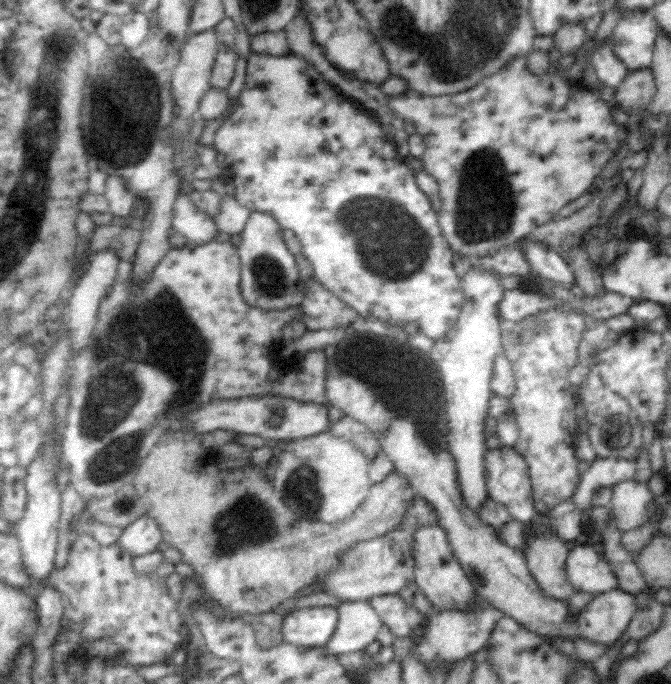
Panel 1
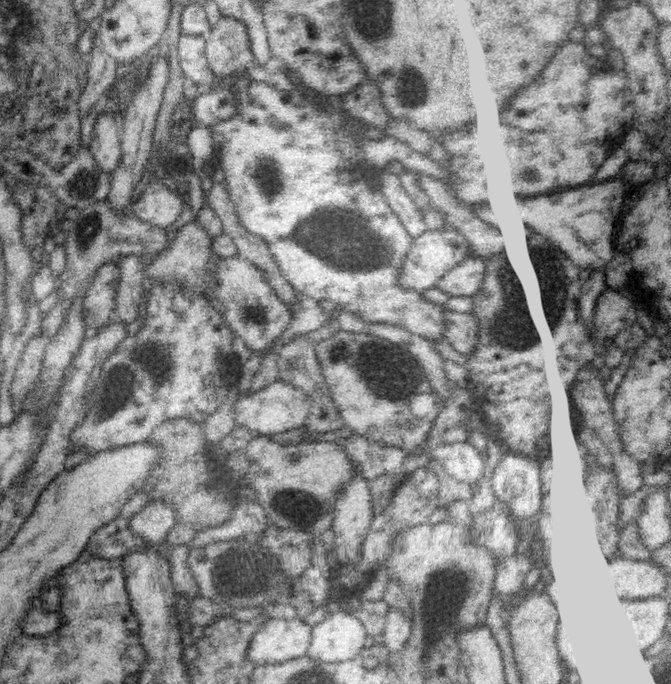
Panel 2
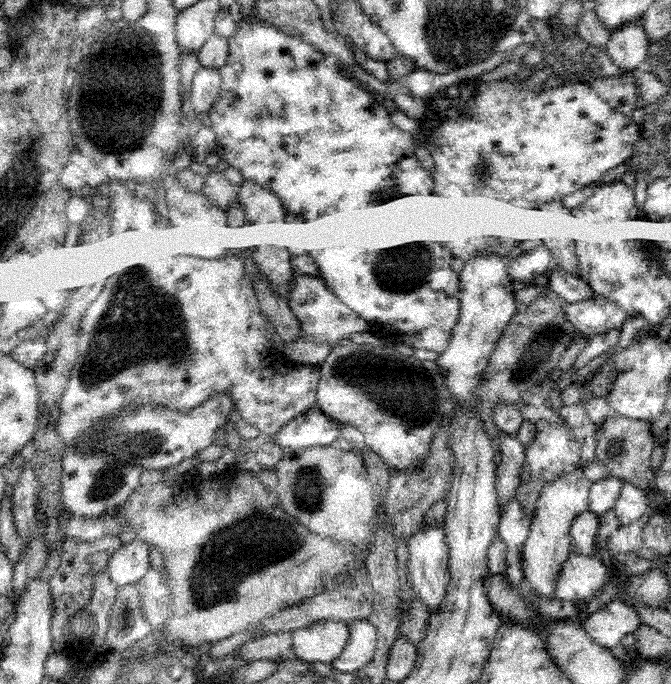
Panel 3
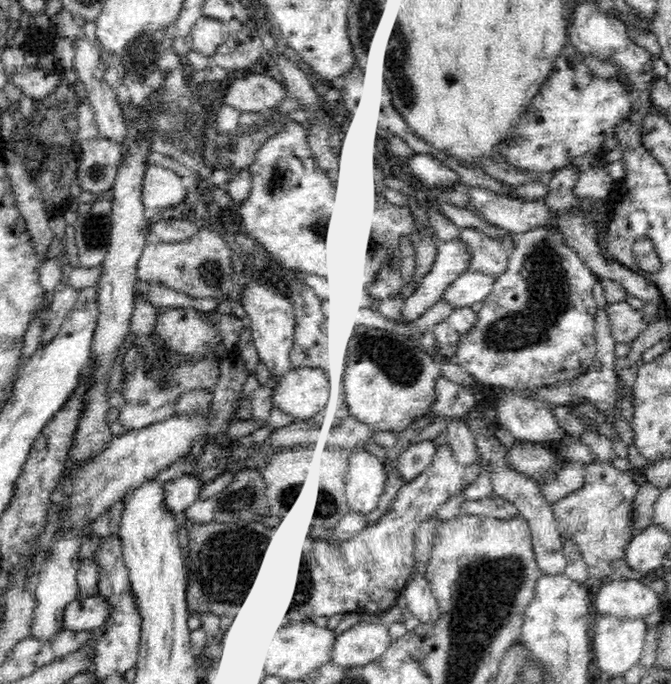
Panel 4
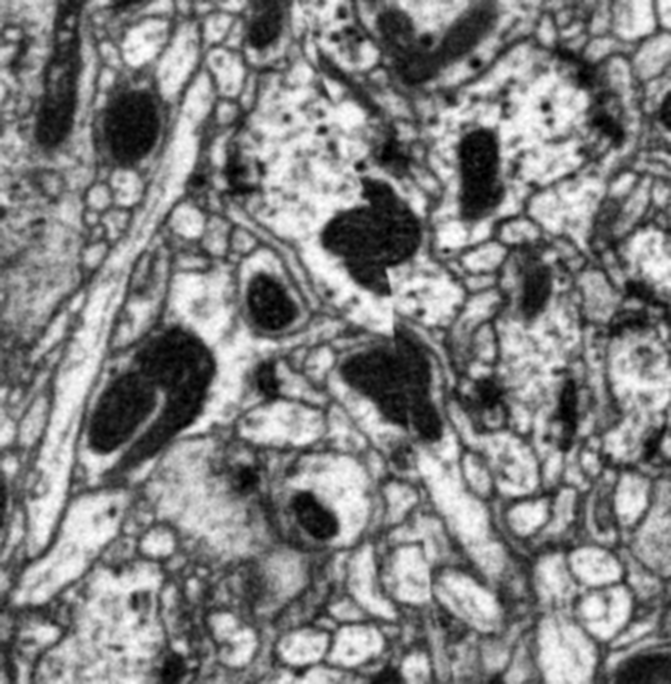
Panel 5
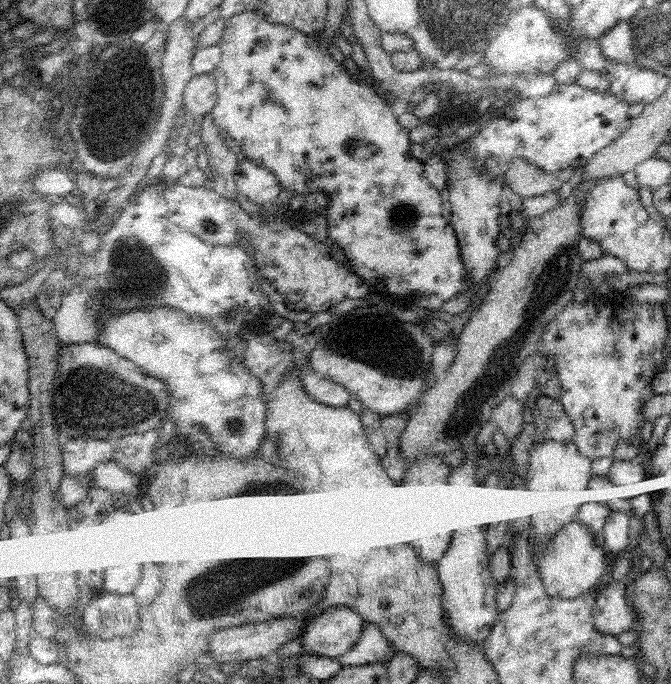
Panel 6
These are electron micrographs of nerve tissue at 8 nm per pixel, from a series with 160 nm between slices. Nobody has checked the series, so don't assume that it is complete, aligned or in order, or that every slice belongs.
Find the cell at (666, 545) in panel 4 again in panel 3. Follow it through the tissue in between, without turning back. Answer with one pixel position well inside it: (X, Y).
(632, 505)

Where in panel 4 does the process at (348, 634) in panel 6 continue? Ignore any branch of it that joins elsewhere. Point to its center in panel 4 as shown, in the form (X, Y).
(291, 652)

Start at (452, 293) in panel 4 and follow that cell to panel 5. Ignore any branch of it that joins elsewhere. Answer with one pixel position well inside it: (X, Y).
(486, 258)

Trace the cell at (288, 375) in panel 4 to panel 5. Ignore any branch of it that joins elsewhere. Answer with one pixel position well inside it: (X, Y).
(286, 425)

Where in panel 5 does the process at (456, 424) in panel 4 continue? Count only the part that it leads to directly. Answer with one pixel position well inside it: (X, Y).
(478, 474)

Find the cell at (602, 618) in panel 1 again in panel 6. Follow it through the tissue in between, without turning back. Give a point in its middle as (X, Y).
(611, 614)

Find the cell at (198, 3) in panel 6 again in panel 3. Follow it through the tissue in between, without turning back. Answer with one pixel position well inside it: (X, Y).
(195, 25)

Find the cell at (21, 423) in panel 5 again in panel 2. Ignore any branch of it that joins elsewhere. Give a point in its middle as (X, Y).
(29, 368)

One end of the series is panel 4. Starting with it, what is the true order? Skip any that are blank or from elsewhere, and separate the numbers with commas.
4, 2, 5, 1, 3, 6

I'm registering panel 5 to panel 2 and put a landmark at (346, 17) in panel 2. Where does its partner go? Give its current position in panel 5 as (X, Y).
(356, 0)

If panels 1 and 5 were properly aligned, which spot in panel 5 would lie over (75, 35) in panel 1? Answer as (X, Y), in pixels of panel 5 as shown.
(78, 49)

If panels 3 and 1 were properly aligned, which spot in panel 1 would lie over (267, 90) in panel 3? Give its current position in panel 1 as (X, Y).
(269, 110)

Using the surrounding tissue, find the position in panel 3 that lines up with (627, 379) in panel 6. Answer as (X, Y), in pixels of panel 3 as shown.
(629, 401)

